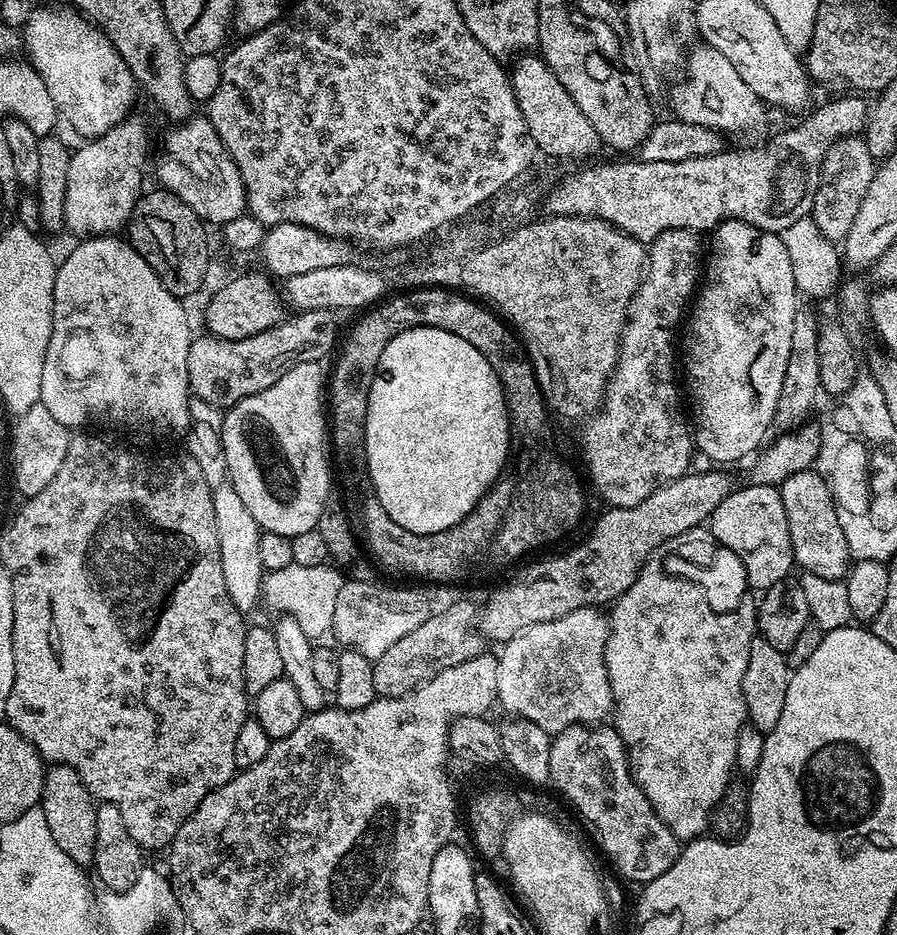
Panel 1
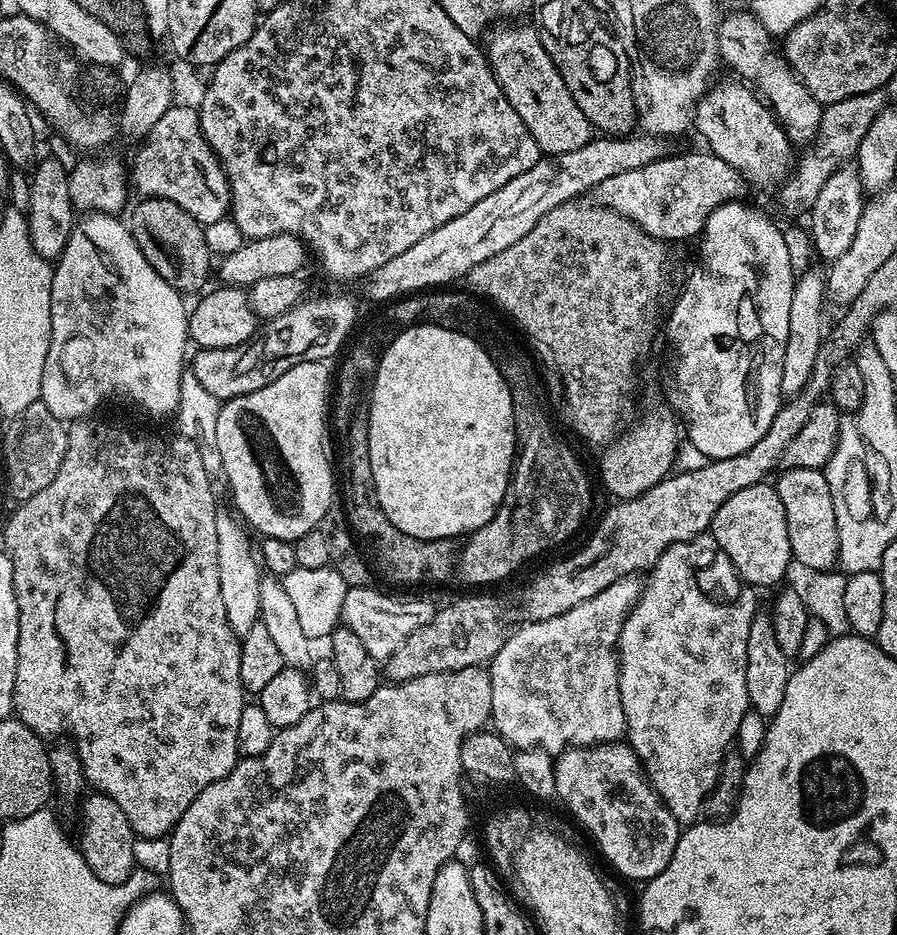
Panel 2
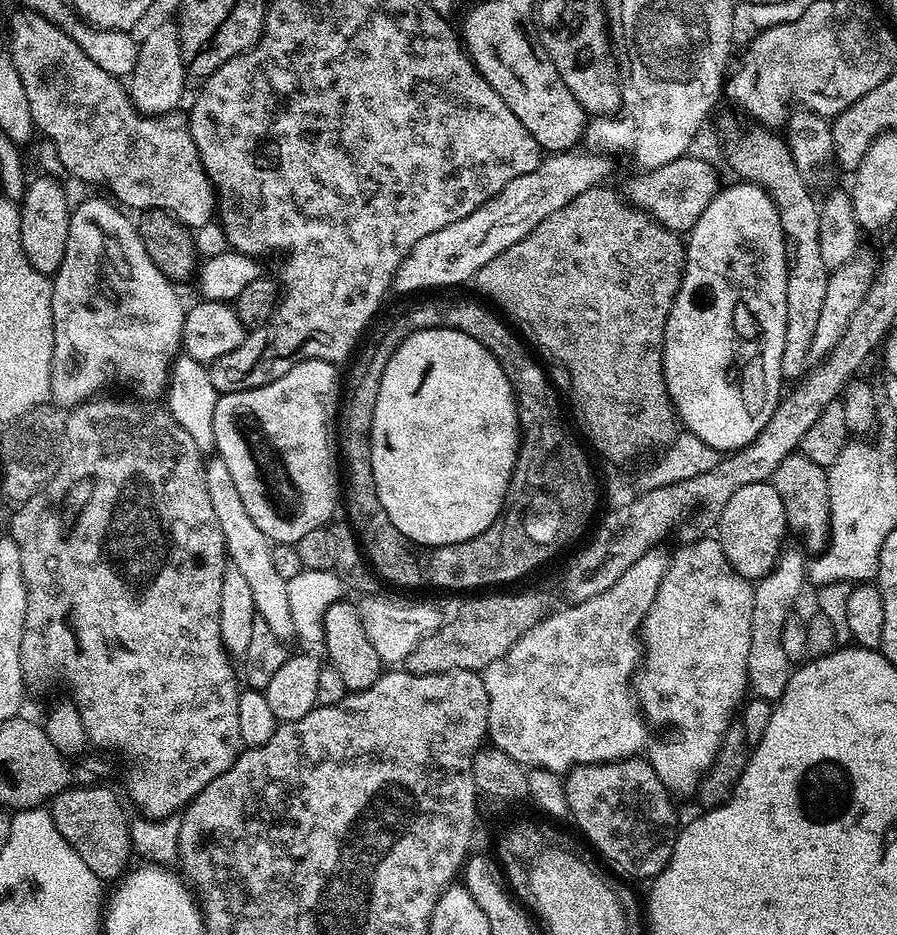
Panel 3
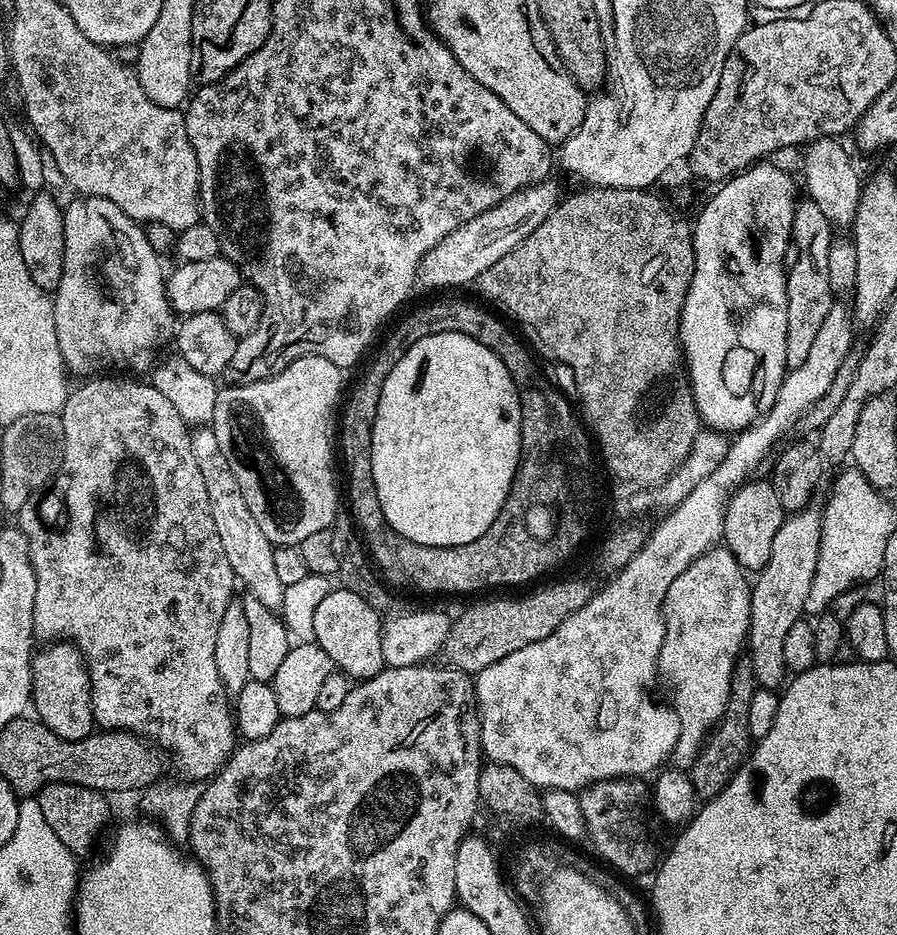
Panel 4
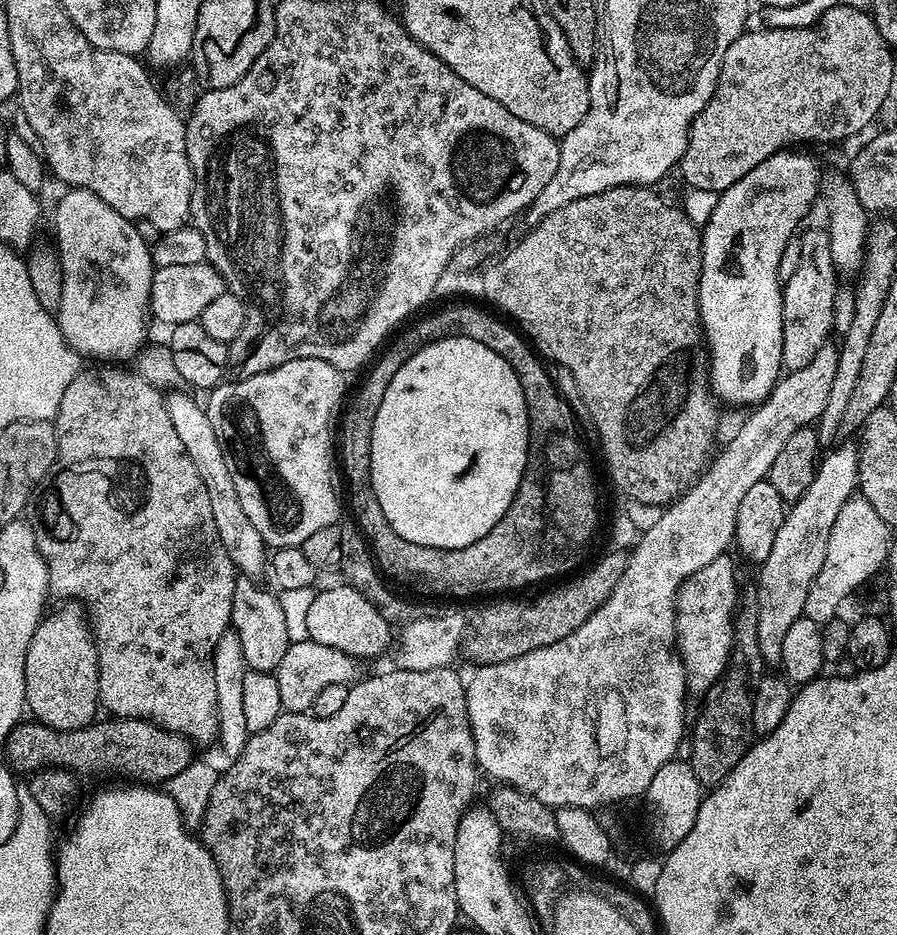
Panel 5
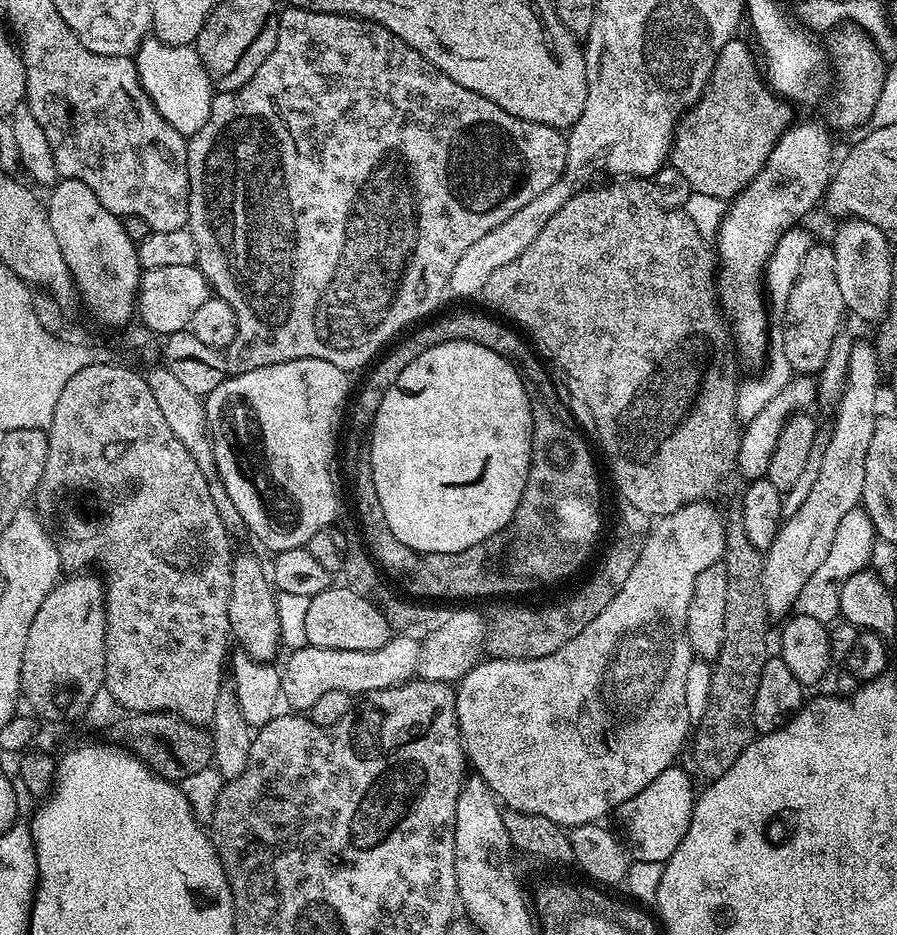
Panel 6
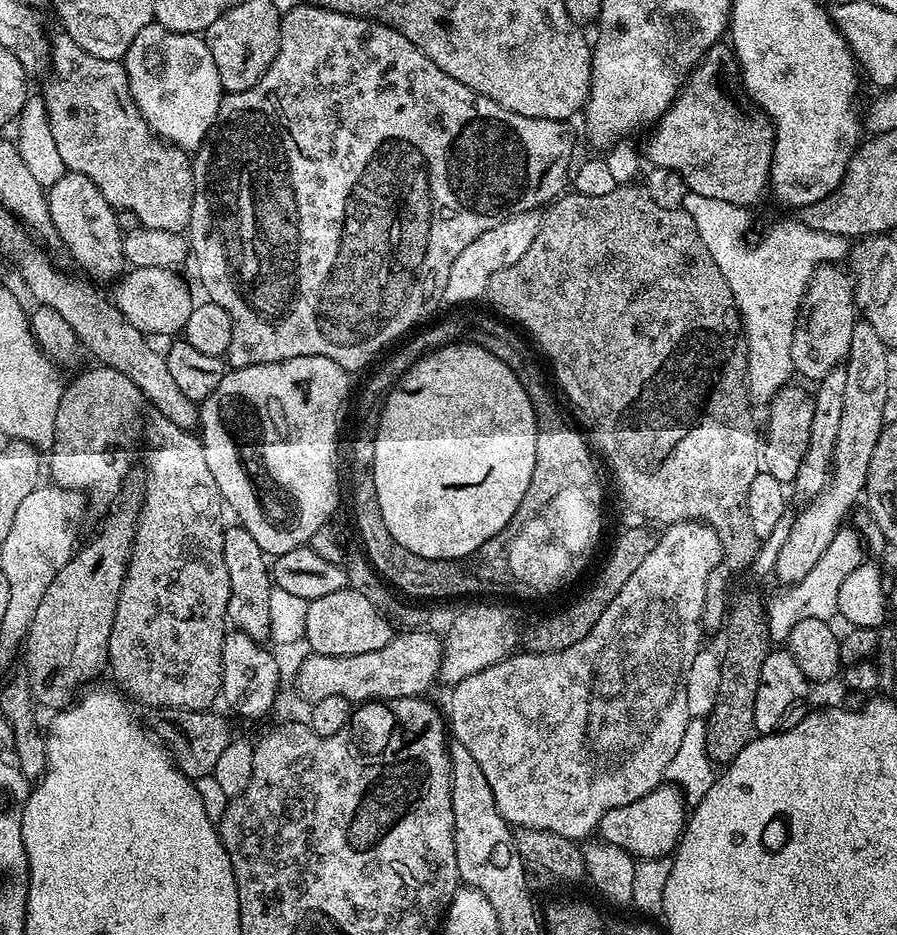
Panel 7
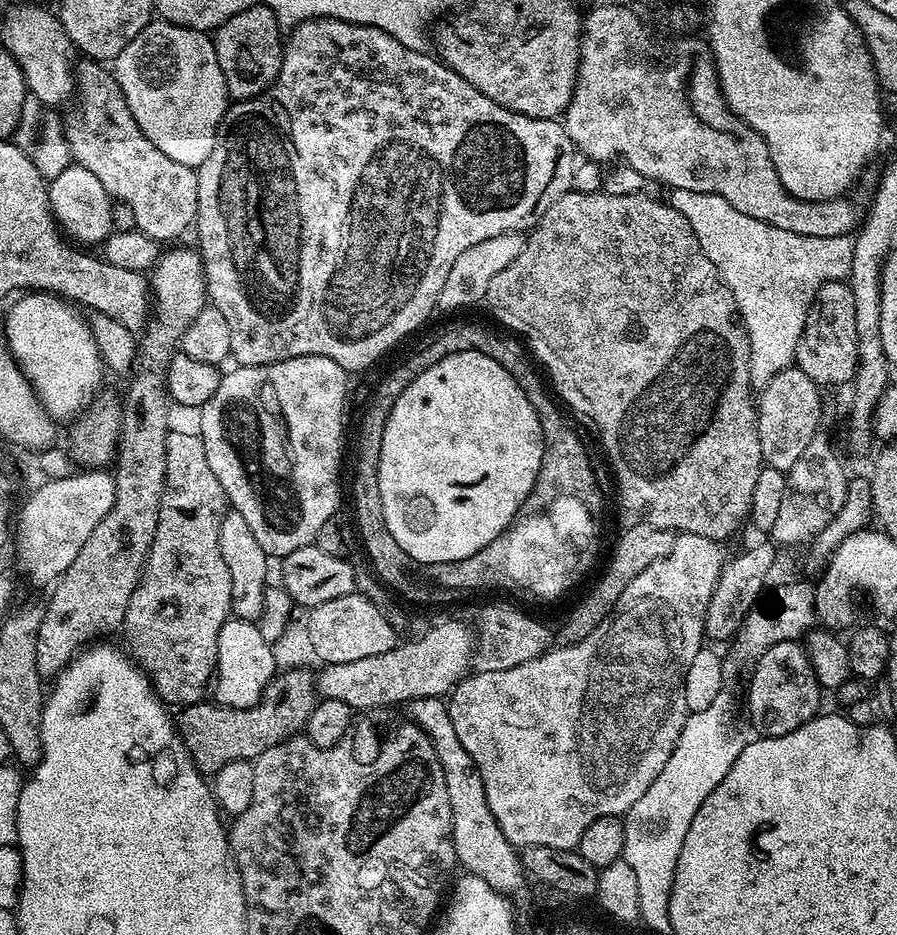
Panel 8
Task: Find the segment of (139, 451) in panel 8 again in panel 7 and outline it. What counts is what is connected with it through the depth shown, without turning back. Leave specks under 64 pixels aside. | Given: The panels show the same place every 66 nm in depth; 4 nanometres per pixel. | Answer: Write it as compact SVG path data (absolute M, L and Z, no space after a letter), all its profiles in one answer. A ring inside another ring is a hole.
M136 491L125 496L121 497L122 504L116 502L111 505L113 508L109 510L108 517L89 538L88 545L77 547L66 566L54 574L54 582L46 586L42 603L38 610L34 610L28 637L22 645L22 660L24 656L24 664L28 667L28 689L41 709L67 708L85 686L95 681L92 679L100 671L105 671L120 591L128 573L140 523L141 493Z

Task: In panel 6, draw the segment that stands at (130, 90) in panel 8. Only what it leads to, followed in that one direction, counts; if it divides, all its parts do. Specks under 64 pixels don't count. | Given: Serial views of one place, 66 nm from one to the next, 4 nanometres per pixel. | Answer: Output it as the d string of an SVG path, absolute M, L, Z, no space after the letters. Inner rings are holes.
M147 36L134 54L140 85L155 108L176 130L192 135L205 125L212 109L214 85L205 64L193 45L168 44L155 36Z

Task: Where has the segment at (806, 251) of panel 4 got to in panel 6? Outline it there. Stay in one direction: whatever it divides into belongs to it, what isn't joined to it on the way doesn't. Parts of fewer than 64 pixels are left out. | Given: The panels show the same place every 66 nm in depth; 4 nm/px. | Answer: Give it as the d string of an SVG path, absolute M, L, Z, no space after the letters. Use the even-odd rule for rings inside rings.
M813 243L802 259L801 272L789 298L782 305L784 311L784 333L778 338L778 344L784 348L787 362L793 373L801 376L819 374L830 358L830 346L841 335L846 309L842 302L842 293L838 287L838 274L834 274L834 250L831 243Z

